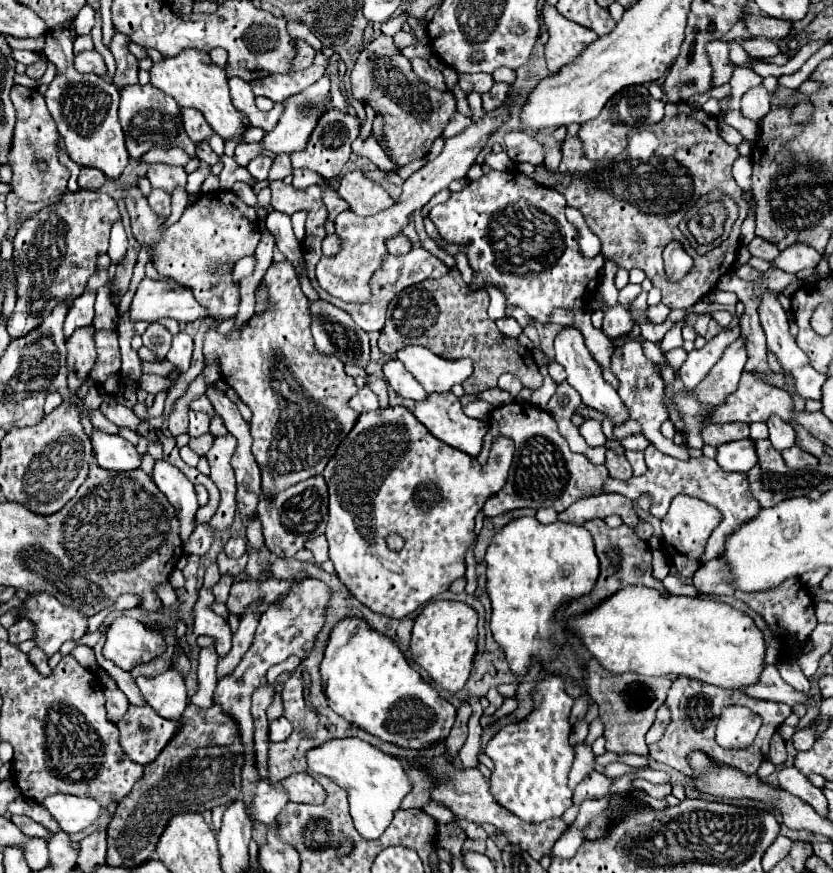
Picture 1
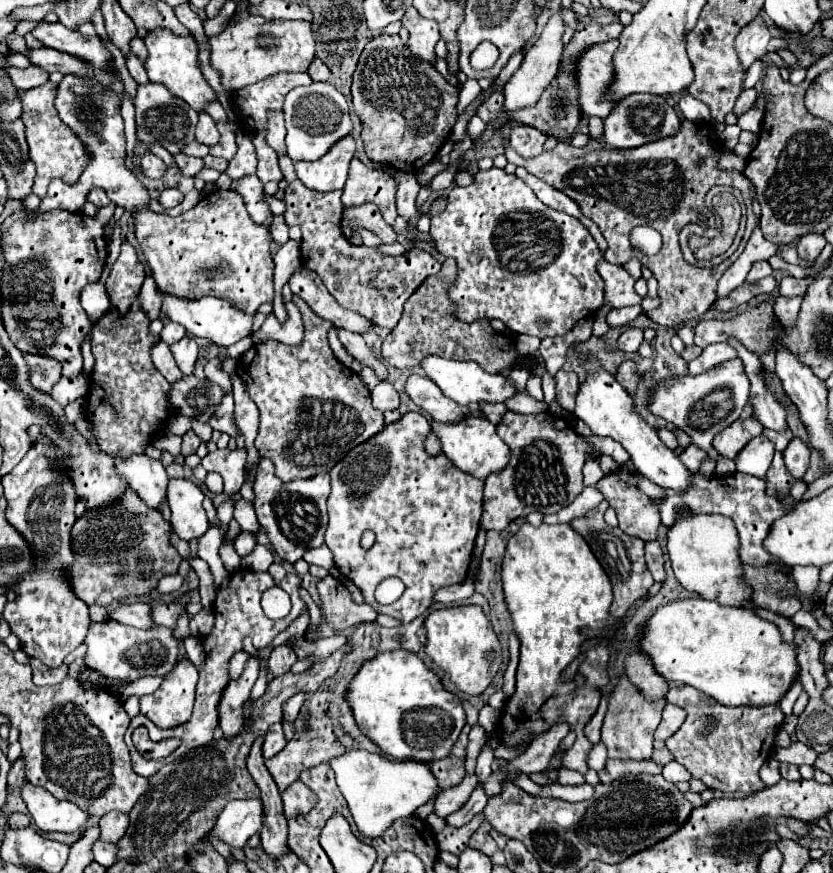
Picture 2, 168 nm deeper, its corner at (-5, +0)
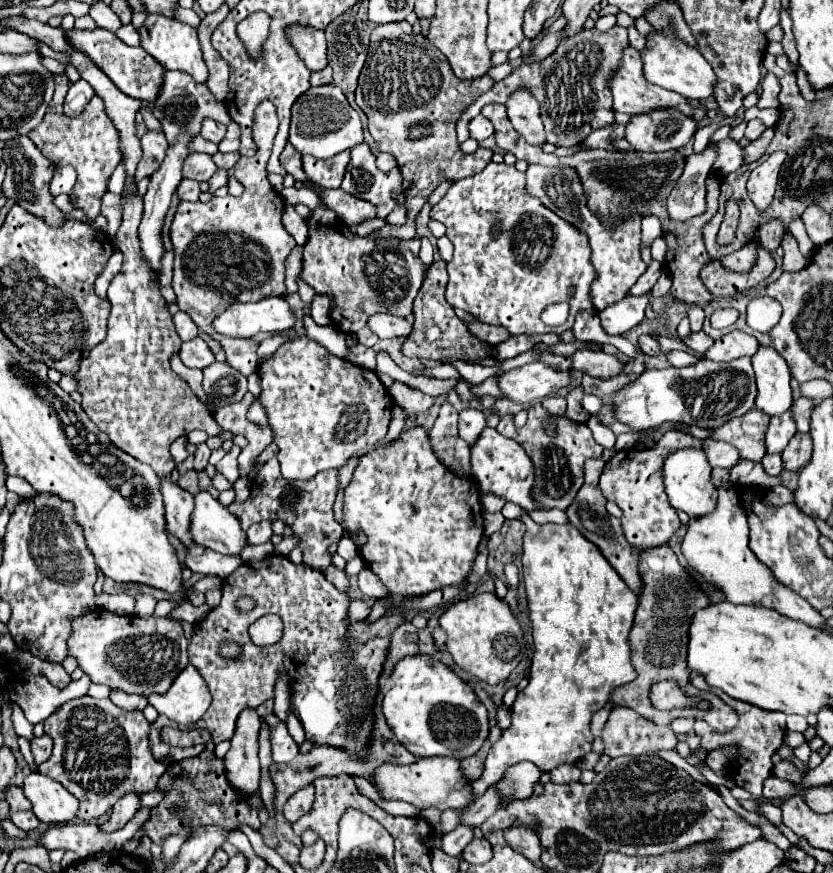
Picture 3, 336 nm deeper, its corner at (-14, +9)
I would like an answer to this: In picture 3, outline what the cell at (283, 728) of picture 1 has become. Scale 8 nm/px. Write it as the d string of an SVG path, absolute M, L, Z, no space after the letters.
M276 715L262 717L270 729L270 745L272 745L272 759L274 763L288 763L298 755L298 745L290 737L286 725Z

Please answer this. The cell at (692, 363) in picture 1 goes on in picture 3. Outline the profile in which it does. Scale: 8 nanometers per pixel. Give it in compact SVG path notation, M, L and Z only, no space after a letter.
M730 331L708 349L706 357L712 361L734 361L738 357L752 357L758 347L756 337L742 331Z

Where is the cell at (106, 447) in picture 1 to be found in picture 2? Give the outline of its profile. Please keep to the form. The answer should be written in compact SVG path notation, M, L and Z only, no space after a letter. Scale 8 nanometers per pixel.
M131 454L129 458L125 458L125 456L115 456L113 458L115 460L115 472L123 478L123 480L127 480L127 484L133 488L133 490L137 490L139 492L139 496L149 504L149 506L153 506L153 508L159 508L161 506L161 502L163 502L163 498L165 498L165 488L167 488L167 472L165 472L165 468L163 468L163 464L161 464L161 460L153 460L153 458L147 458L145 454Z

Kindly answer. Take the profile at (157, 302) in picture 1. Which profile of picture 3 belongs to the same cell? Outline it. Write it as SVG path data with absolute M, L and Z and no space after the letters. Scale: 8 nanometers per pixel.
M266 297L258 303L230 305L216 321L214 329L228 337L254 337L258 333L282 333L294 329L296 315L282 297Z

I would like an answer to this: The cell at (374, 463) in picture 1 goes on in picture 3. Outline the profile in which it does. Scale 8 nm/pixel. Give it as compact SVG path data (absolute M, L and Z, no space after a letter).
M414 427L406 433L400 435L398 441L390 443L388 447L382 447L378 451L372 451L368 455L364 455L354 471L354 477L350 481L350 485L346 487L344 491L344 525L348 527L348 533L354 535L356 529L362 529L368 537L368 543L362 547L362 559L366 563L368 569L372 569L380 579L382 583L388 587L388 591L392 595L410 595L410 597L418 597L418 595L426 595L430 591L436 591L436 589L442 589L442 587L448 587L448 585L458 585L462 583L472 565L474 565L474 559L478 555L478 543L482 539L482 533L484 533L484 519L482 519L482 505L480 505L480 491L476 487L476 481L474 479L464 479L464 477L458 477L454 475L446 465L442 465L438 461L438 457L434 455L432 447L430 447L430 441L428 441L428 433L422 429L422 427Z

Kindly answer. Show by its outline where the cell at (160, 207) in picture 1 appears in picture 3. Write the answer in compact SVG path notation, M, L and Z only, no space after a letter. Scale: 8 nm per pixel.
M182 179L180 187L178 187L178 197L182 201L198 201L198 195L200 195L200 183L192 181L192 179Z

